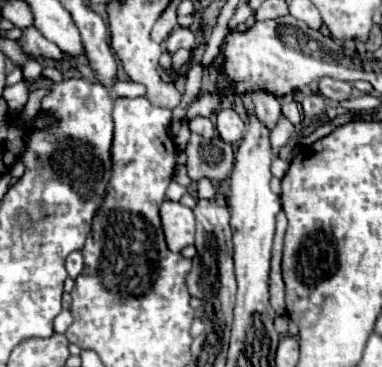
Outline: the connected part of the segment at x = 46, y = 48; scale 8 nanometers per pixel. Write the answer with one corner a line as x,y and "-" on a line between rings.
33,25
23,29
23,35
17,39
17,43
23,49
23,53
27,53
27,55
33,55
33,57
41,55
41,57
53,59
53,61
61,61
63,59
63,51
55,43
47,41
41,35
41,31
37,31

